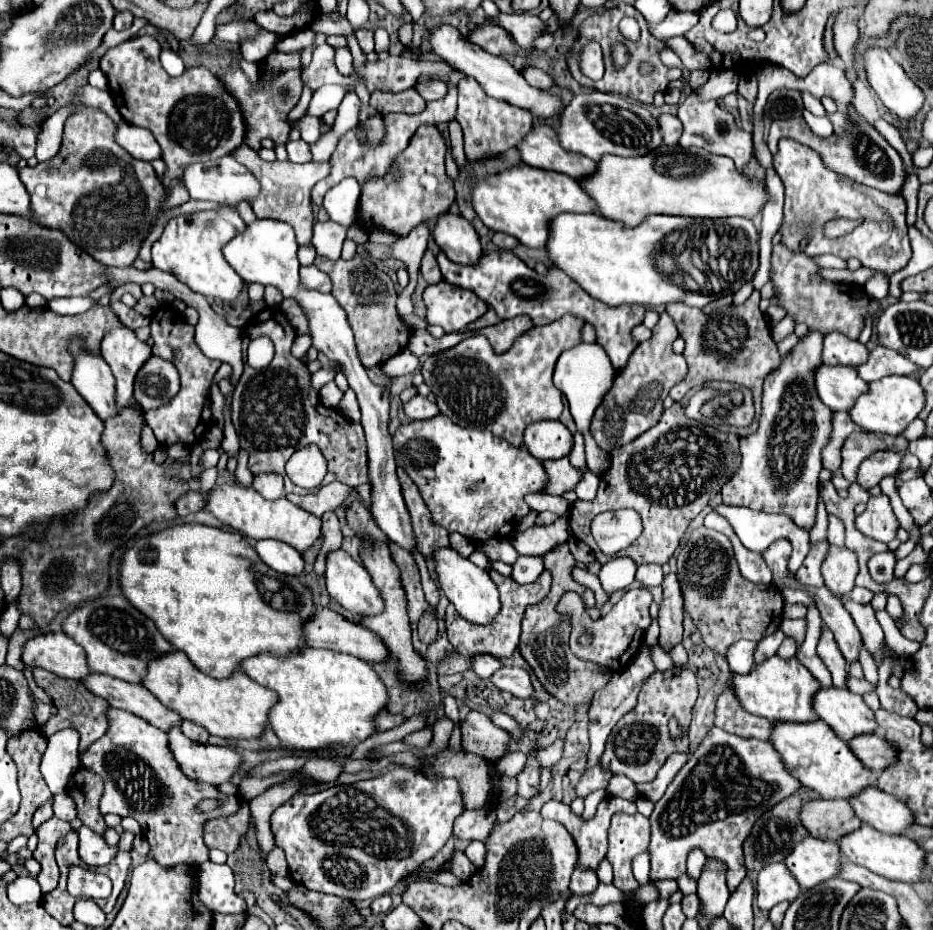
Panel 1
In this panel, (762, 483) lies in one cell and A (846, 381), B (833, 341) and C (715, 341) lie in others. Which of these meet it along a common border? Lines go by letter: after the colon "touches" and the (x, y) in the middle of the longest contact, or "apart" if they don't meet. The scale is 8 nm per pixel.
A: touches (815, 389)
B: touches (820, 350)
C: touches (775, 367)

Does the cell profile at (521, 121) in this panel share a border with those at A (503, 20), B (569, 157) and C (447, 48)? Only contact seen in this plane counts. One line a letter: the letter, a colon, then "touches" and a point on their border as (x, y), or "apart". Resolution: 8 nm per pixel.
A: apart
B: touches (524, 136)
C: touches (499, 98)

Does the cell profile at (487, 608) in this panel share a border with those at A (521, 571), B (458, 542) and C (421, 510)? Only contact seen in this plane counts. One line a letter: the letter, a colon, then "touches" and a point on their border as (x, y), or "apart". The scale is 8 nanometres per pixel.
A: apart
B: touches (458, 552)
C: touches (436, 548)

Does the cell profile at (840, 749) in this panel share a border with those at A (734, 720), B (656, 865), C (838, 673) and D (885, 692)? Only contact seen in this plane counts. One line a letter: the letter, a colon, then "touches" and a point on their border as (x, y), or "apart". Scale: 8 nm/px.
A: touches (769, 731)
B: touches (783, 763)
C: apart
D: apart

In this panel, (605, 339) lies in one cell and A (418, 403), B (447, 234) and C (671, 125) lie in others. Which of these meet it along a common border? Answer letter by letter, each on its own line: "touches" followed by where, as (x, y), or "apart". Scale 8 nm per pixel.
A: apart
B: touches (460, 262)
C: apart

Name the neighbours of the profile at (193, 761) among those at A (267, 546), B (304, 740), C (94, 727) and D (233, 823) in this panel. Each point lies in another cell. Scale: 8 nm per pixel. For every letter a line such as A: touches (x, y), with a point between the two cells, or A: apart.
A: apart
B: apart
C: apart
D: apart

